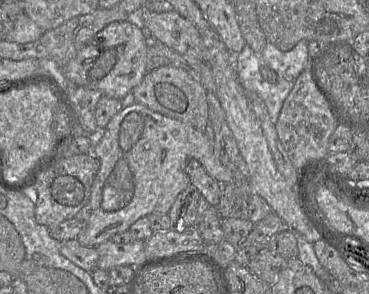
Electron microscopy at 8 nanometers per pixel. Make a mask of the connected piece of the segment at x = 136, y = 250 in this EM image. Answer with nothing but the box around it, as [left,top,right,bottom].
[97,239,146,270]

